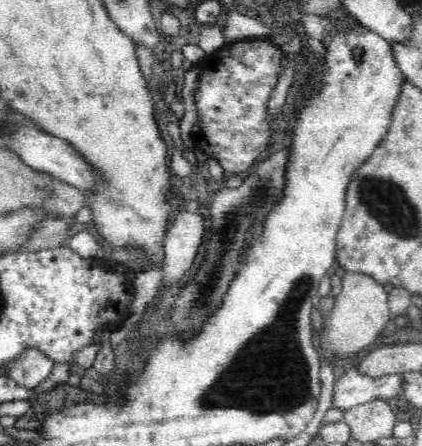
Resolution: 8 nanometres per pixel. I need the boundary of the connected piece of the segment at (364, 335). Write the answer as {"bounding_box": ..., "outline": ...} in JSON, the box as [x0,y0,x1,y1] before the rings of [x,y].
{"bounding_box":[317,272,393,364],"outline":[[[346,272],[342,278],[342,293],[335,298],[333,310],[324,319],[324,330],[317,332],[323,354],[330,364],[334,353],[343,356],[347,362],[354,362],[360,359],[360,357],[356,359],[358,352],[370,348],[376,342],[376,338],[386,328],[388,321],[393,318],[388,297],[389,293],[370,276]]]}

